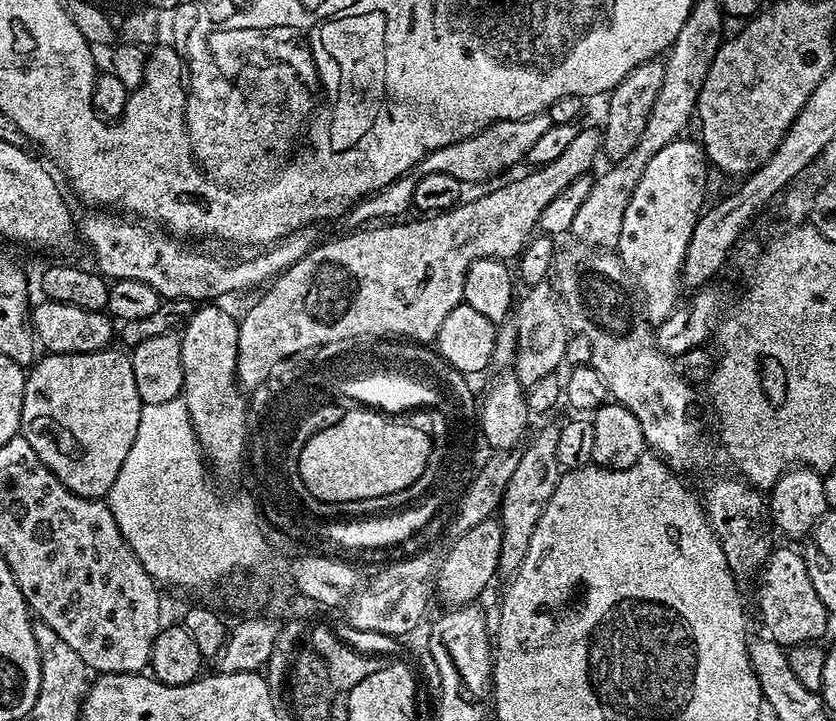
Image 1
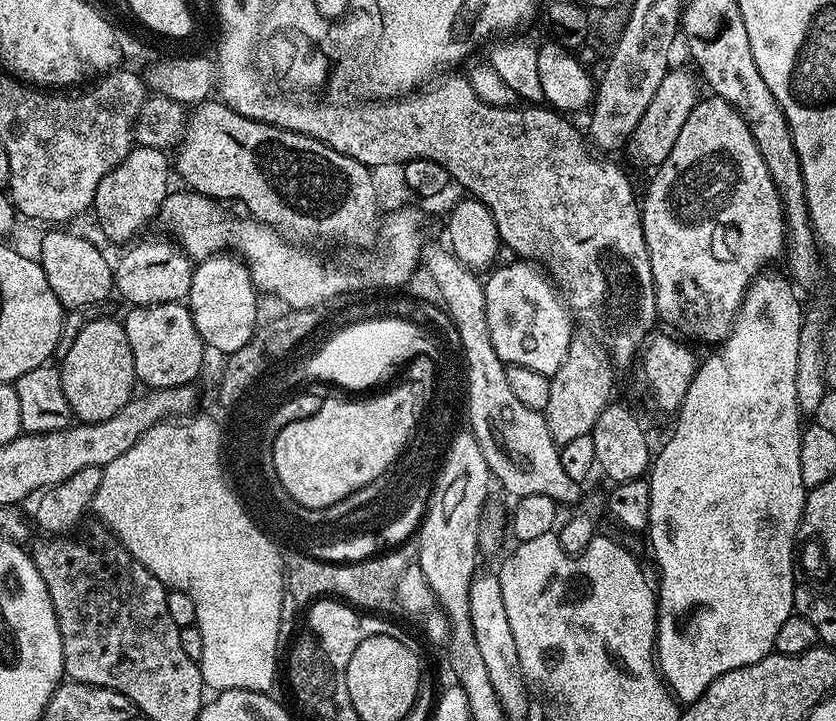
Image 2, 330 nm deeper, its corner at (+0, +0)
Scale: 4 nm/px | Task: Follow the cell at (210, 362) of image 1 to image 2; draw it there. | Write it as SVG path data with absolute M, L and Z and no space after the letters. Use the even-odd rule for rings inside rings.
M217 254L199 261L192 270L192 285L187 305L194 318L194 326L209 349L229 354L250 342L258 327L255 306L258 290L252 284L250 270L234 254Z

